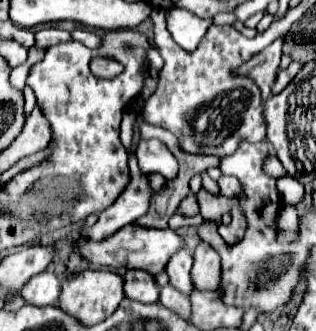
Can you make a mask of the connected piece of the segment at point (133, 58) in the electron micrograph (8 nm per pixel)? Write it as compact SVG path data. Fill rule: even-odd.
M109 30L109 32L103 32L101 34L101 46L91 50L87 48L85 44L77 42L77 40L69 40L69 42L61 42L61 44L55 44L51 48L45 50L45 56L41 62L37 62L35 66L31 66L29 70L29 76L27 76L27 86L33 90L35 98L37 98L37 104L43 112L43 116L47 116L47 122L51 126L51 134L53 138L57 138L57 132L59 132L59 138L61 142L69 140L69 134L71 136L77 136L77 134L105 134L105 136L119 136L119 124L121 124L121 118L123 118L123 112L125 108L141 94L143 90L143 84L145 84L145 76L147 76L147 50L151 48L151 42L147 40L147 36L139 30ZM93 56L109 56L109 58L115 58L117 62L123 64L123 72L111 80L105 80L105 78L97 78L93 76L93 72L89 70L89 62Z

